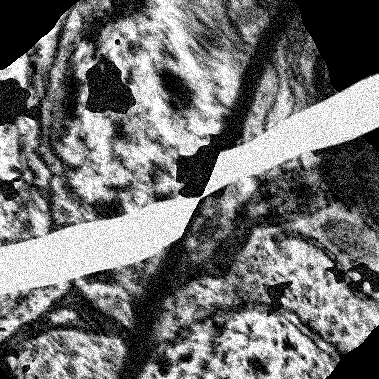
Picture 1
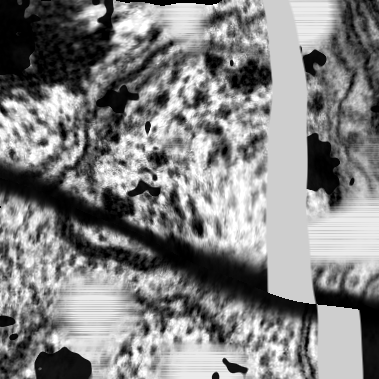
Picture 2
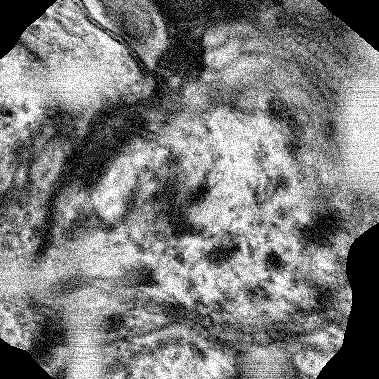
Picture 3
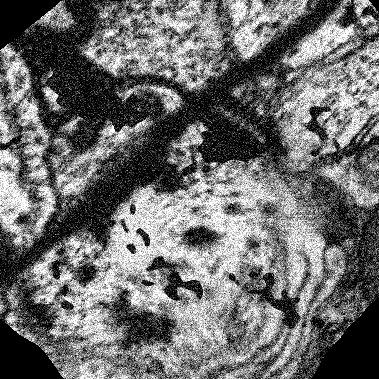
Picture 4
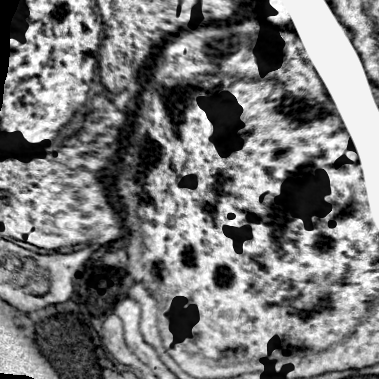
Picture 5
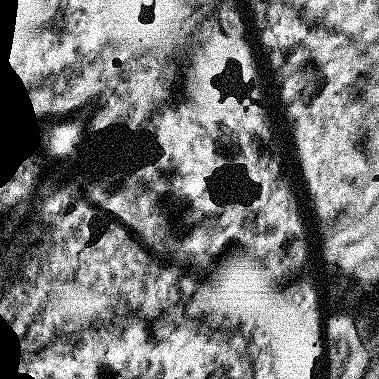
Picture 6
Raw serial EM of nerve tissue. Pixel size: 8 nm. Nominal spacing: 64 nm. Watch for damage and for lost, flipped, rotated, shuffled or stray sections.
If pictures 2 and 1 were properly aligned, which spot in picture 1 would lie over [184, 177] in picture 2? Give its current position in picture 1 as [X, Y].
[152, 136]

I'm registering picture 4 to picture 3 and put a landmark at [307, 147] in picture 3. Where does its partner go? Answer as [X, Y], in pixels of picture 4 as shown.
[210, 324]

